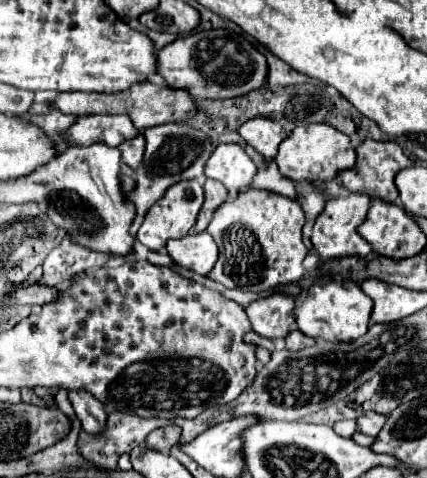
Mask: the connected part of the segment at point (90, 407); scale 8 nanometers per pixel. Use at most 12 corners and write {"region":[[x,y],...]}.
{"region":[[85,391],[69,393],[69,401],[91,435],[105,433],[107,413]]}

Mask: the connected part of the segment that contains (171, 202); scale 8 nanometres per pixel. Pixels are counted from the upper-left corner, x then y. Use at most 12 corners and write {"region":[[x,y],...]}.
{"region":[[199,179],[167,189],[137,231],[151,251],[195,225]]}

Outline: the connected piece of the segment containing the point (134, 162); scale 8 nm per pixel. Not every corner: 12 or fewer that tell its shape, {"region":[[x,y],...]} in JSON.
{"region":[[145,137],[119,145],[123,163],[131,169],[143,161]]}

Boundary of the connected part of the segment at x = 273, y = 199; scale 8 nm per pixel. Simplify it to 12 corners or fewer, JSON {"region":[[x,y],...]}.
{"region":[[237,193],[207,227],[207,277],[253,293],[301,281],[303,209]]}

